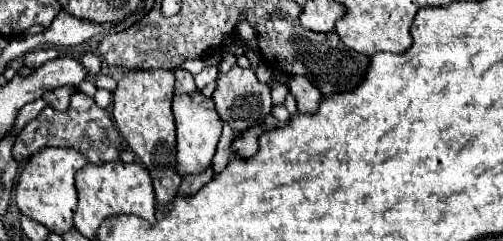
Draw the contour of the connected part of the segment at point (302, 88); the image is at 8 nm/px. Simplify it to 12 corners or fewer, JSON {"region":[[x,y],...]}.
{"region":[[291,77],[299,113],[317,113],[323,95],[305,77]]}

